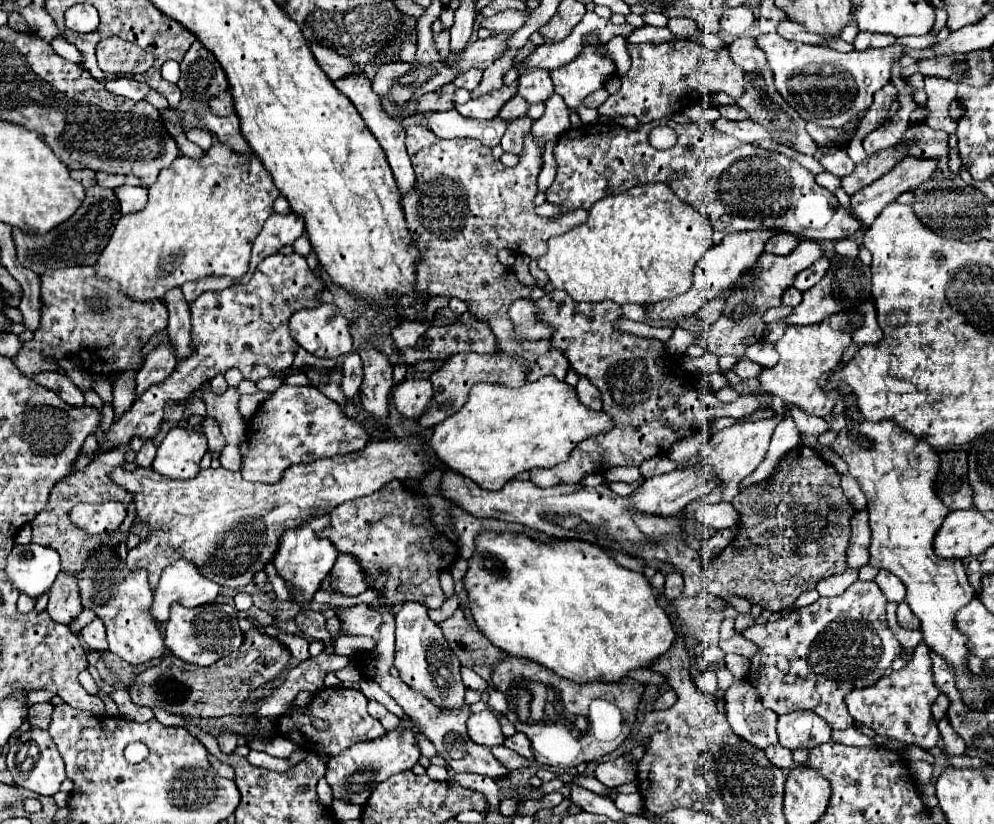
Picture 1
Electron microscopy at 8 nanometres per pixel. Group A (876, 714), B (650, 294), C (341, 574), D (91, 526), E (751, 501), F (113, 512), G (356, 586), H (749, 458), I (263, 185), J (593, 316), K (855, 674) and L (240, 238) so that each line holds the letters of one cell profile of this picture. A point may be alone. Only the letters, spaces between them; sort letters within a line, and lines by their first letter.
A
B
C G
D F
E
H
I L
J
K

